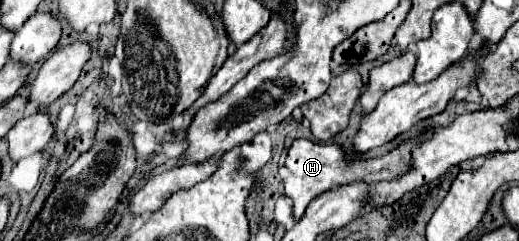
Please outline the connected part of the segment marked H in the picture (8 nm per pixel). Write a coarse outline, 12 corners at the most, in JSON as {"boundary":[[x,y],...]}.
{"boundary":[[423,133],[381,157],[339,143],[293,141],[283,191],[301,219],[309,201],[347,181],[393,181]]}

